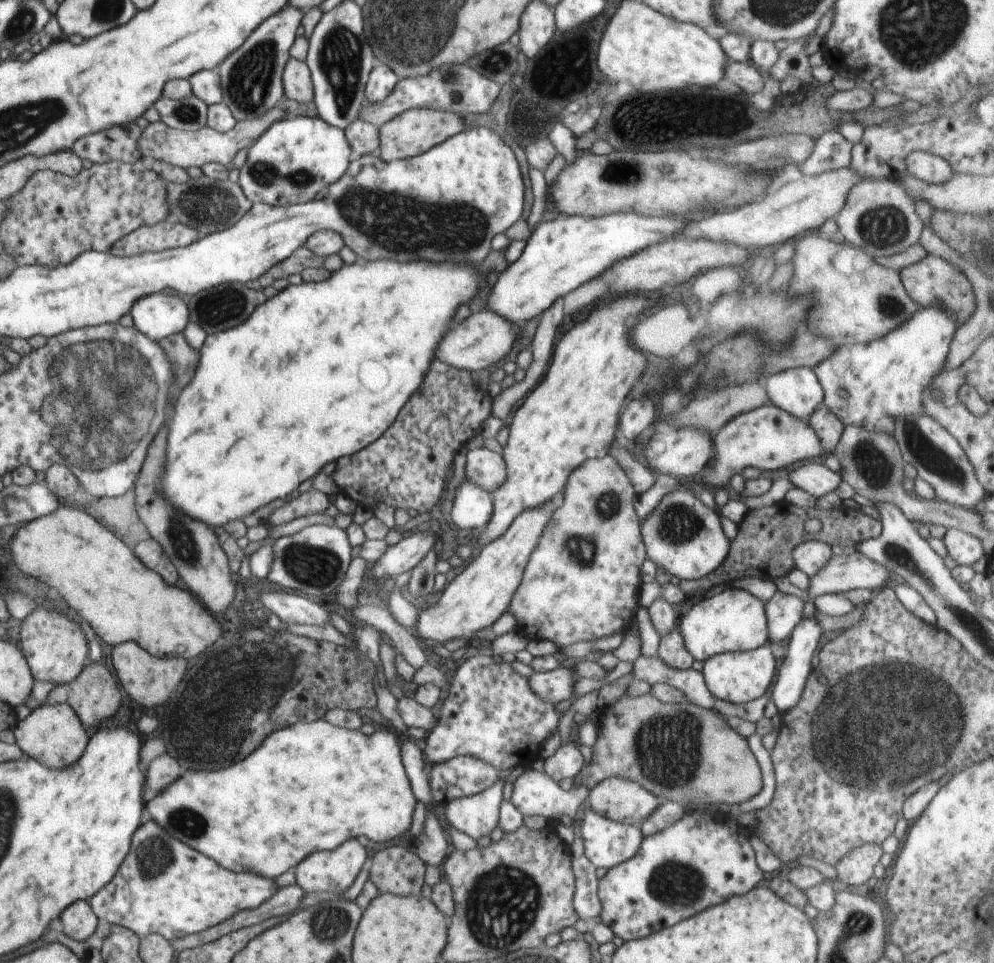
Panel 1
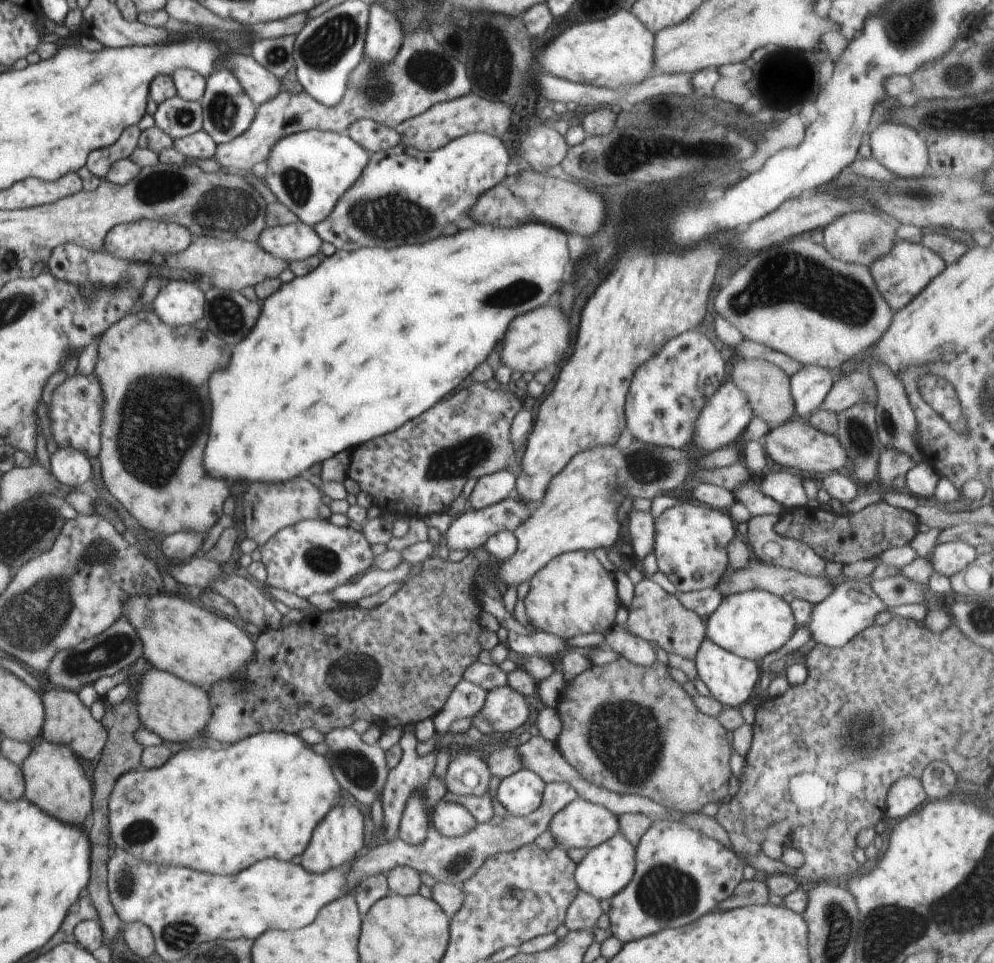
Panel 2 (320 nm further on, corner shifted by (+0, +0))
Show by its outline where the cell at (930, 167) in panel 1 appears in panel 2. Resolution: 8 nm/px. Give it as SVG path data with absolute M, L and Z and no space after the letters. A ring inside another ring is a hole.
M891 118L872 130L871 156L898 177L920 177L929 172L924 136L912 127Z

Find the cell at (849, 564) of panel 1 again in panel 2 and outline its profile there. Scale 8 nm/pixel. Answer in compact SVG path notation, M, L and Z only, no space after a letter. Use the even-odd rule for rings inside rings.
M752 557L745 567L735 569L734 567L727 566L714 588L717 589L722 598L733 595L734 593L743 593L744 591L751 590L768 591L779 597L790 592L794 597L806 599L814 605L824 600L836 588L836 584L829 580L825 572L819 577L811 577L792 569L773 565L772 563L763 563L758 558Z

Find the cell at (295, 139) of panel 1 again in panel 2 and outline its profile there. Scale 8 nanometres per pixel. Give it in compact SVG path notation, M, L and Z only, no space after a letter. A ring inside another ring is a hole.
M304 131L279 140L266 160L264 182L300 222L314 228L326 220L338 199L360 178L371 153L347 132Z

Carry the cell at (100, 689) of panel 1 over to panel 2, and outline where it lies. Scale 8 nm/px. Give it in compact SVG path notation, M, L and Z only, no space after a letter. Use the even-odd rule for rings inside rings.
M49 687L41 699L45 708L41 730L44 740L52 744L66 745L78 758L84 758L88 762L98 758L106 744L107 732L101 722L92 717L90 708L82 704L77 693Z

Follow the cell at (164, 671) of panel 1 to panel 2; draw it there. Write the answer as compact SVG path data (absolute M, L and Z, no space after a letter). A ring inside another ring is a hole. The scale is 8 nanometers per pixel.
M150 670L146 672L137 688L137 712L143 726L154 734L158 734L168 742L188 742L196 736L202 736L210 722L213 710L202 688L196 688L168 672Z

